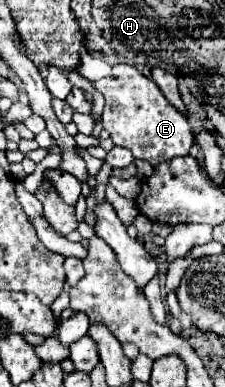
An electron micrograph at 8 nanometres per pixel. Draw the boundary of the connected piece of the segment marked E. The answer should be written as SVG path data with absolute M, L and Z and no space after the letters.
M115 65L111 75L99 79L95 89L105 97L103 109L103 129L111 133L111 141L119 147L127 147L135 159L145 159L151 165L159 165L171 157L189 155L193 147L193 133L183 117L167 99L163 97L157 83L141 75L131 65Z

